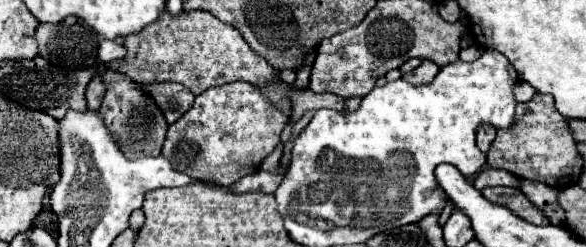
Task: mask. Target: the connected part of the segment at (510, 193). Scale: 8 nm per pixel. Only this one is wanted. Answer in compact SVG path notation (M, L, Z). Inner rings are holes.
M485 187L481 193L483 193L485 199L489 199L493 203L499 203L499 205L505 205L515 215L519 215L521 219L525 219L525 221L529 221L533 225L547 225L549 223L545 213L541 209L537 209L523 195L521 189L515 189L515 187Z

